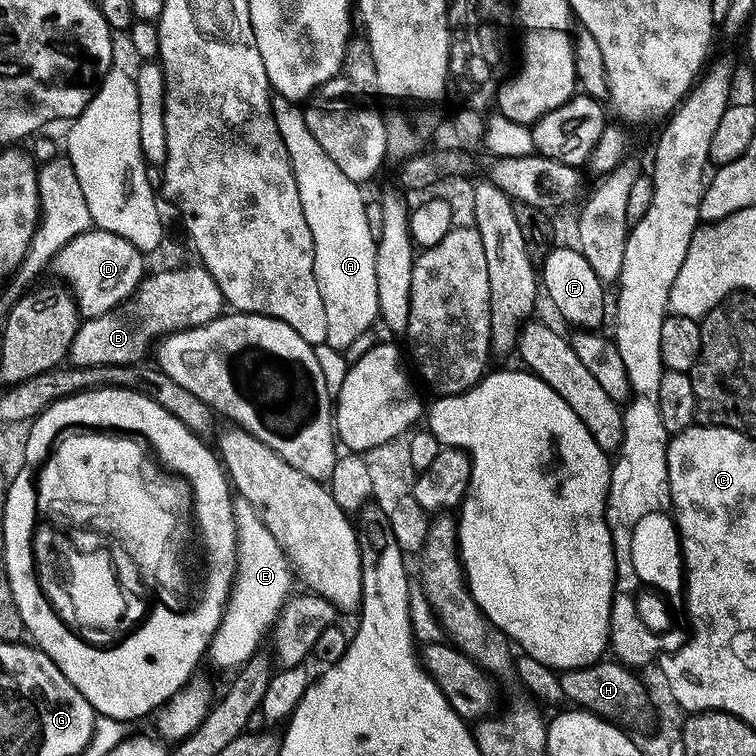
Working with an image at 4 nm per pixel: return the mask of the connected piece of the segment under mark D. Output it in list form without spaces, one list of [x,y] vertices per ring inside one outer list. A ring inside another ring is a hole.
[[[93,230],[74,238],[70,246],[63,248],[58,255],[52,257],[50,268],[61,276],[73,296],[76,306],[84,320],[102,318],[102,314],[110,314],[118,306],[131,300],[146,279],[144,272],[145,253],[139,252],[126,238],[118,238],[118,234]]]

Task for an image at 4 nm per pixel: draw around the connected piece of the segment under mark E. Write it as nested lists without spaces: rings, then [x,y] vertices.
[[[237,499],[234,503],[234,514],[238,534],[236,585],[232,587],[232,596],[228,599],[228,609],[220,631],[212,640],[210,660],[220,668],[239,670],[256,657],[263,649],[260,648],[263,644],[265,647],[280,612],[293,595],[294,569],[291,560],[284,553],[284,548],[278,546],[278,538],[270,534],[266,522],[262,522],[250,502]]]

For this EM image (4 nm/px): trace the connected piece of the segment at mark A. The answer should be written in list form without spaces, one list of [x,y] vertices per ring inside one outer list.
[[[273,99],[272,109],[286,142],[290,162],[294,166],[294,178],[298,182],[298,194],[302,194],[302,210],[306,210],[306,222],[310,222],[310,234],[314,234],[316,251],[316,281],[322,290],[322,302],[326,306],[326,319],[330,325],[328,343],[341,350],[349,350],[380,320],[378,306],[378,270],[376,269],[377,233],[374,231],[374,220],[368,217],[368,204],[364,201],[365,189],[355,184],[338,170],[333,159],[322,150],[314,135],[307,126],[305,113],[293,101]]]

